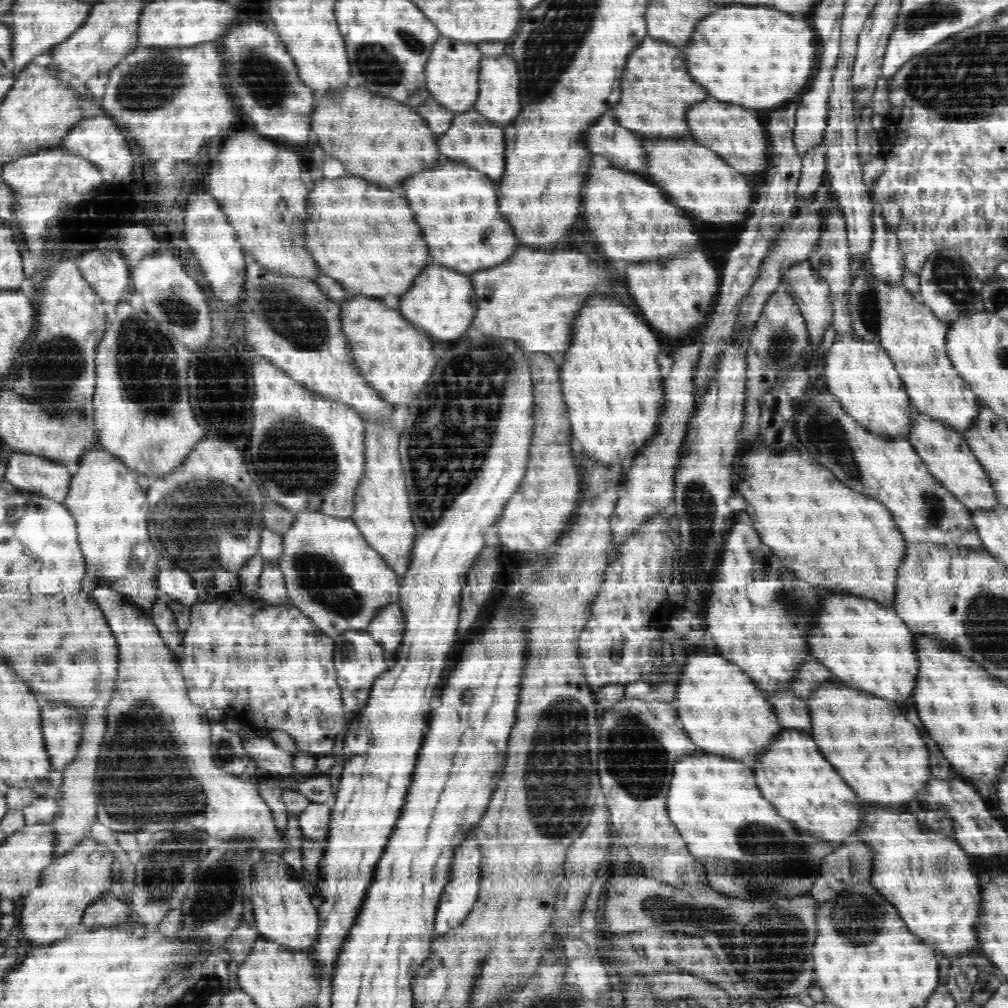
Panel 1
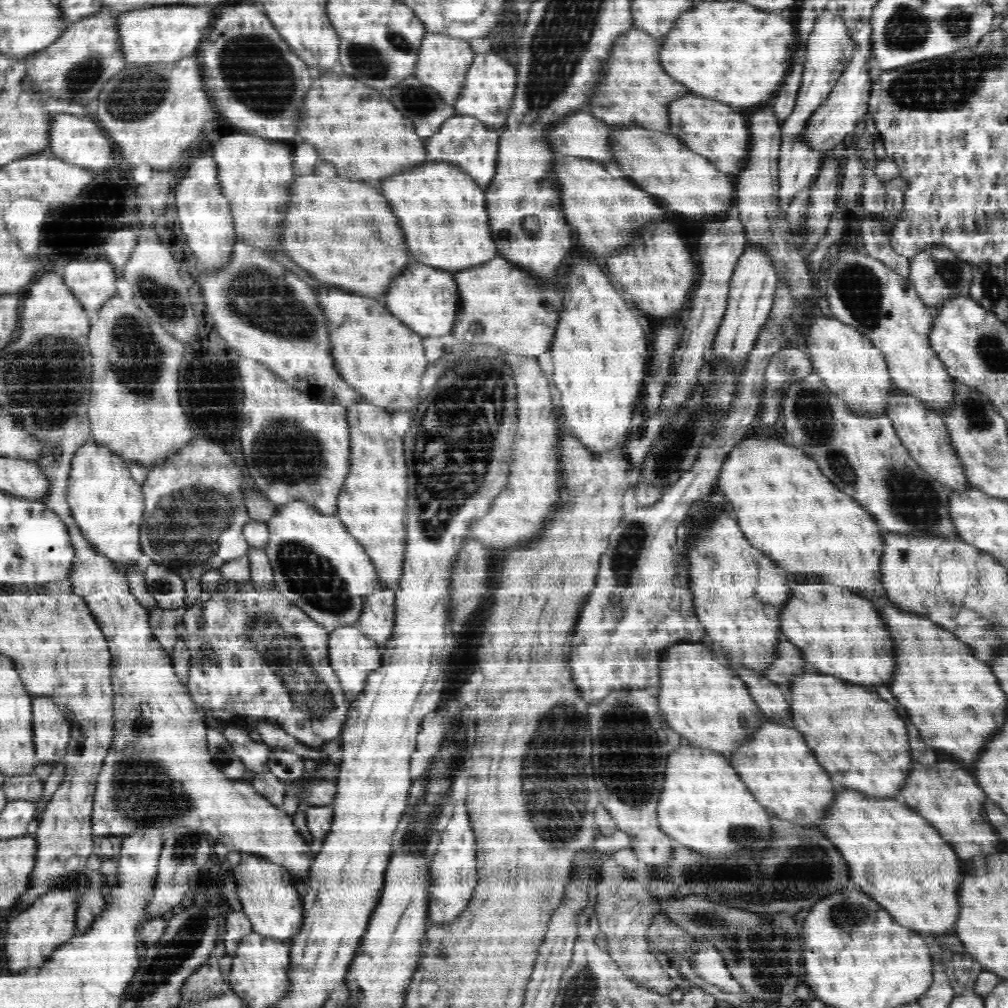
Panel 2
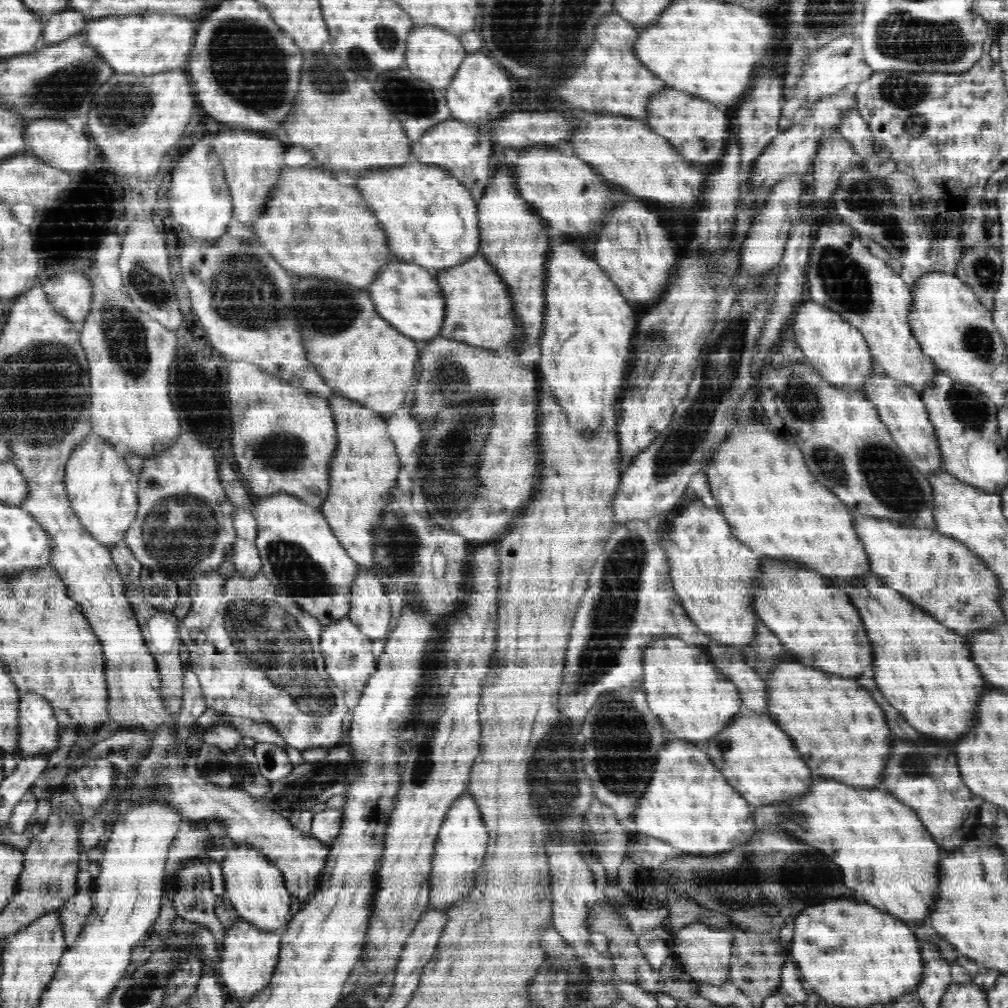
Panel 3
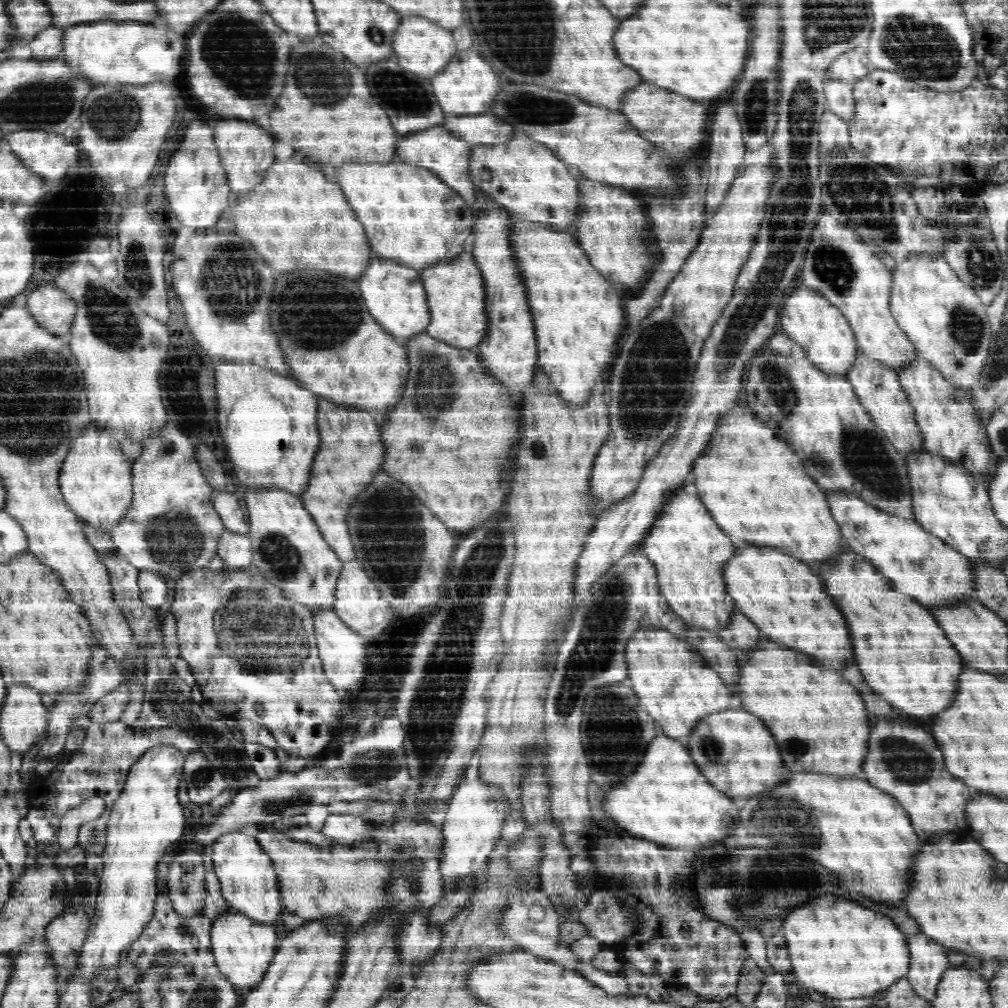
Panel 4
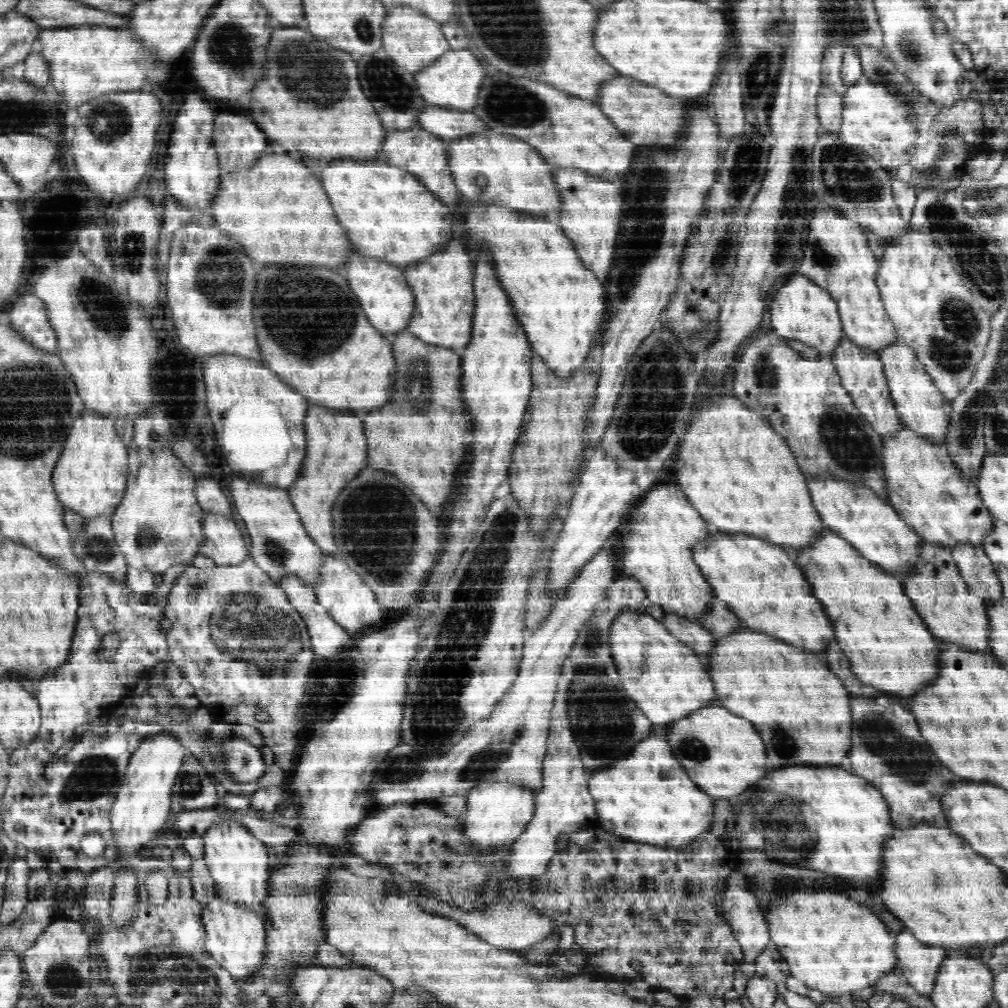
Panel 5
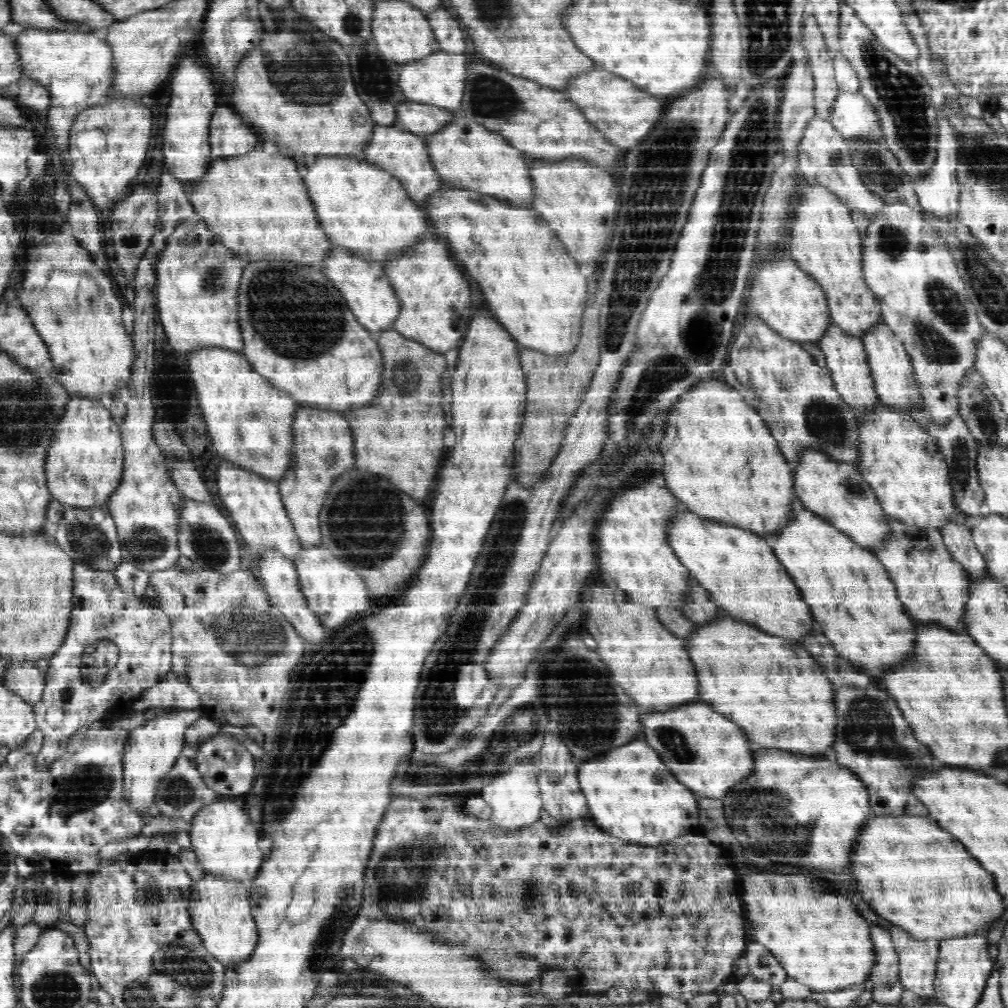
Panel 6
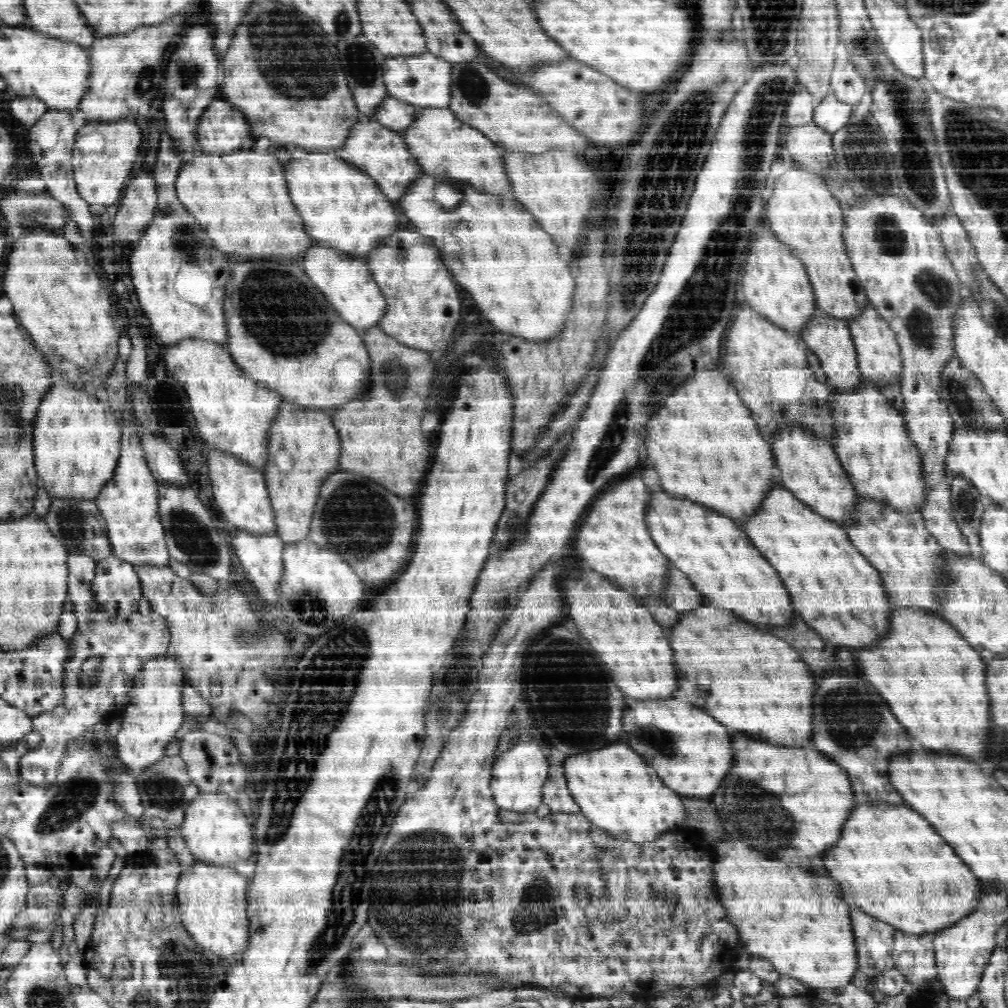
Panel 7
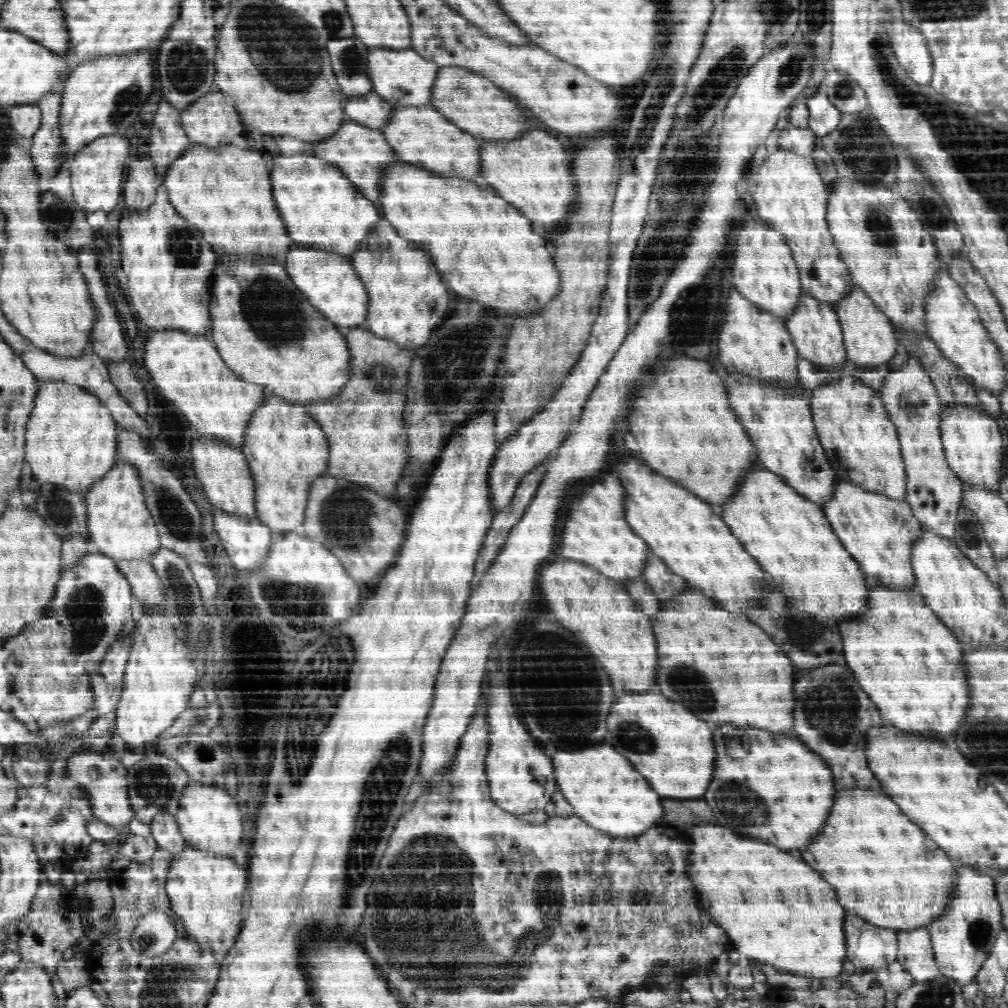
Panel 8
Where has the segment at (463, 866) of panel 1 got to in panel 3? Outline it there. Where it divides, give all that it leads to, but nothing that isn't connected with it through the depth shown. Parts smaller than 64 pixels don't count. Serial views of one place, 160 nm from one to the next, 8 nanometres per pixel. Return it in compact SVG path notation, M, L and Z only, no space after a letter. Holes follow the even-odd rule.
M468 794L460 796L460 800L452 804L439 830L429 874L430 892L427 910L448 912L464 896L470 894L476 884L476 872L480 869L484 858L488 837L486 827L480 818L480 811L472 796Z

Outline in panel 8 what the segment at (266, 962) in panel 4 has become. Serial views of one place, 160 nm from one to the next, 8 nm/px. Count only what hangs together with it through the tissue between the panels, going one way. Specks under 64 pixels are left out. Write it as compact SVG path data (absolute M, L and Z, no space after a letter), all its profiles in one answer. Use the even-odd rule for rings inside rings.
M186 846L174 855L168 883L165 888L171 903L171 912L178 915L185 931L196 939L204 950L226 955L239 938L243 921L242 892L246 890L246 870L236 865L228 855L193 850Z

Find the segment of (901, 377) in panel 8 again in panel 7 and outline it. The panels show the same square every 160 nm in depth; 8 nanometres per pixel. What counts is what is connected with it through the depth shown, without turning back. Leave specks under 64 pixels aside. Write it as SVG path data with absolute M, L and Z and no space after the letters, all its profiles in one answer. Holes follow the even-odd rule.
M900 195L857 196L855 203L855 206L843 212L844 218L848 218L848 222L845 220L844 228L846 249L856 277L859 278L860 285L868 295L870 306L874 306L882 319L888 322L895 332L901 350L903 372L898 387L902 392L904 406L900 411L906 417L906 425L912 441L922 451L926 483L928 483L926 506L920 510L920 514L923 516L928 532L931 532L944 549L959 558L972 558L972 548L968 538L964 537L962 529L956 524L952 514L952 495L949 489L953 475L946 469L945 458L949 453L949 442L956 426L951 412L940 397L942 370L952 358L956 358L954 345L957 331L956 316L959 315L958 310L962 308L963 300L959 274L952 262L948 261L947 250L934 221L924 218L923 213L915 205L904 200L904 197Z

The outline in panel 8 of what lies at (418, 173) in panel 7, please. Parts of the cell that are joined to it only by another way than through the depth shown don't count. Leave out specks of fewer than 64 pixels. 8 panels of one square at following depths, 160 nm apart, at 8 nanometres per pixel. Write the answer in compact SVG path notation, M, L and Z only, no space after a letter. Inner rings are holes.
M346 120L331 138L332 140L328 140L326 144L320 142L320 144L310 144L309 146L313 147L316 156L332 162L336 168L342 168L342 171L354 181L354 184L360 184L360 188L364 188L364 196L368 196L368 200L378 200L378 192L380 192L378 184L385 171L385 166L399 160L398 153L391 147L386 135L380 128L368 128L367 125Z

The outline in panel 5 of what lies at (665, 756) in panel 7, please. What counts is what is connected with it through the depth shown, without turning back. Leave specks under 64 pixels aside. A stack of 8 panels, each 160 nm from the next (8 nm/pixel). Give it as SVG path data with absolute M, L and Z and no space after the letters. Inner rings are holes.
M708 706L675 724L672 732L664 732L664 738L672 744L672 748L676 748L676 756L680 756L683 768L692 772L692 780L696 780L696 784L700 784L700 788L704 788L710 796L738 796L750 784L765 777L766 750L762 738L748 720L728 712L722 706Z

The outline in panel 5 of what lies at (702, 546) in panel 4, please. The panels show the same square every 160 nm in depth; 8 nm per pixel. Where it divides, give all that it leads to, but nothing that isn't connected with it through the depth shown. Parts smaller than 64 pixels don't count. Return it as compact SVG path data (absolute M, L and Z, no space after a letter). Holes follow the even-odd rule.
M658 484L658 488L654 486L652 492L645 493L616 531L619 535L620 552L617 568L620 570L618 576L628 572L632 576L638 576L638 580L646 589L647 599L651 600L652 604L660 605L667 613L695 620L708 610L709 602L714 596L706 575L692 560L691 546L700 540L705 541L710 532L706 530L707 521L700 518L700 514L690 502L679 484Z

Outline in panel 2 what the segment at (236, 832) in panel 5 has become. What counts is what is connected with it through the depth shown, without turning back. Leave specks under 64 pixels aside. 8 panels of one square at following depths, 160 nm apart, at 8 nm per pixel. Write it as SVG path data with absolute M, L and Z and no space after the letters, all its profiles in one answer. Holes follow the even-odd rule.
M246 855L233 870L237 892L243 911L253 924L254 932L269 939L290 942L303 930L306 920L303 898L294 883L294 878L285 866L270 862L260 856Z

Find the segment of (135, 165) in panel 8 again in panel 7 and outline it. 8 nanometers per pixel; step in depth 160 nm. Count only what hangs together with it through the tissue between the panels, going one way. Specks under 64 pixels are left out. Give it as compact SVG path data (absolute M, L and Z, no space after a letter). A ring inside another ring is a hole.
M140 172L132 177L126 190L124 198L120 202L120 210L114 220L114 234L120 240L126 242L139 242L143 238L146 226L155 218L158 200L156 200L155 178Z

